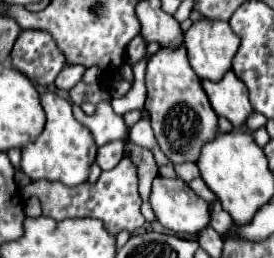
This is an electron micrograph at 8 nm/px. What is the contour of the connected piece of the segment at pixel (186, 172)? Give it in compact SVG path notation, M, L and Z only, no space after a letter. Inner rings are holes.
M191 162L175 164L175 172L177 172L177 176L179 176L181 180L185 180L185 182L189 182L189 180L193 180L193 178L199 176L199 168L195 168L195 164L191 164Z

